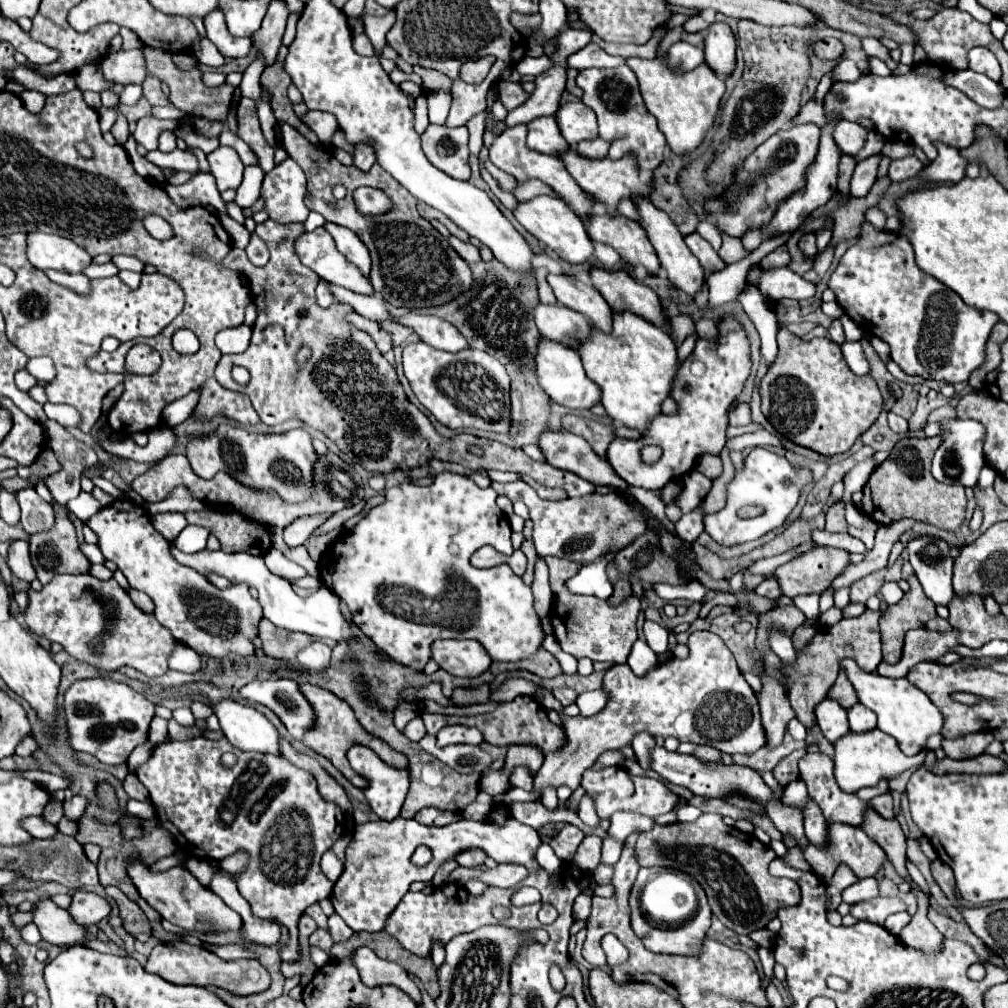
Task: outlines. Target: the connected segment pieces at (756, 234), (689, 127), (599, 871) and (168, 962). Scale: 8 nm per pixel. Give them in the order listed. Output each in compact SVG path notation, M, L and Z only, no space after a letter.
M763 225L761 228L749 230L744 234L742 242L745 248L747 248L747 250L749 250L750 253L756 250L762 243L763 241L762 230L765 227L766 226Z
M657 56L653 60L629 58L627 66L637 74L647 110L657 118L659 130L667 138L667 146L675 154L689 154L697 150L705 140L709 128L715 124L719 104L725 94L725 82L715 76L707 64L701 64L693 72L679 76L663 66L663 56Z
M601 862L601 864L593 870L593 876L595 876L595 882L597 882L597 884L609 884L611 878L613 878L613 866Z
M173 940L173 942L159 942L147 964L145 970L149 974L157 974L163 980L171 982L171 984L193 984L193 986L219 986L225 988L233 994L239 996L249 996L249 994L257 994L269 988L271 984L271 976L269 972L259 964L259 960L221 960L217 954L199 948L199 946L189 946L181 940Z

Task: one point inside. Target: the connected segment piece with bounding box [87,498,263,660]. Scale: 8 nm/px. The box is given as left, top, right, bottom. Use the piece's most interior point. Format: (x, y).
(215, 623)

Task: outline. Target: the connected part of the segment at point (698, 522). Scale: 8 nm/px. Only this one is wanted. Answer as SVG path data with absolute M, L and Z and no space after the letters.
M697 506L693 512L685 514L685 516L675 524L675 532L677 532L683 540L687 540L687 542L693 544L693 542L697 540L697 536L703 532L703 516L705 516L703 508Z

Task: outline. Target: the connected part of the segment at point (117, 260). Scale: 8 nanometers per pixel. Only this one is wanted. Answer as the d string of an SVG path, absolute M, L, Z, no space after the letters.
M113 256L111 262L119 268L119 270L135 270L135 272L143 272L143 262L133 258L133 256Z

